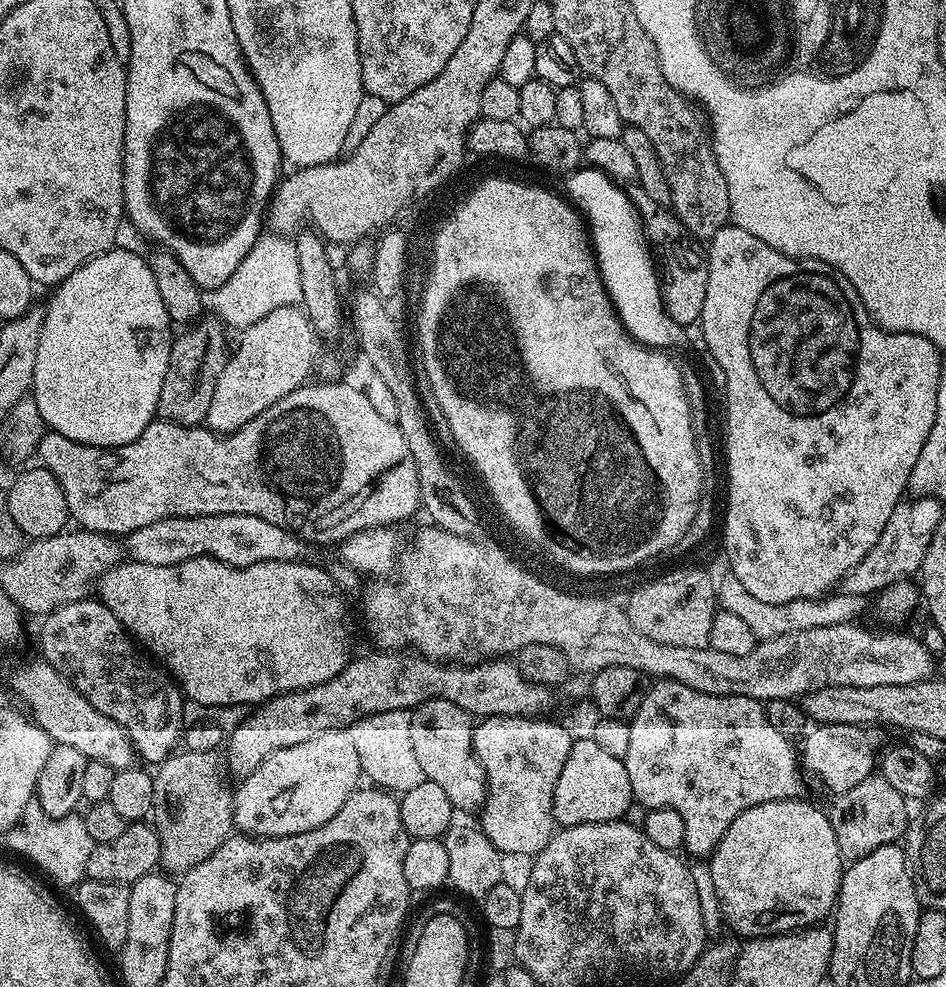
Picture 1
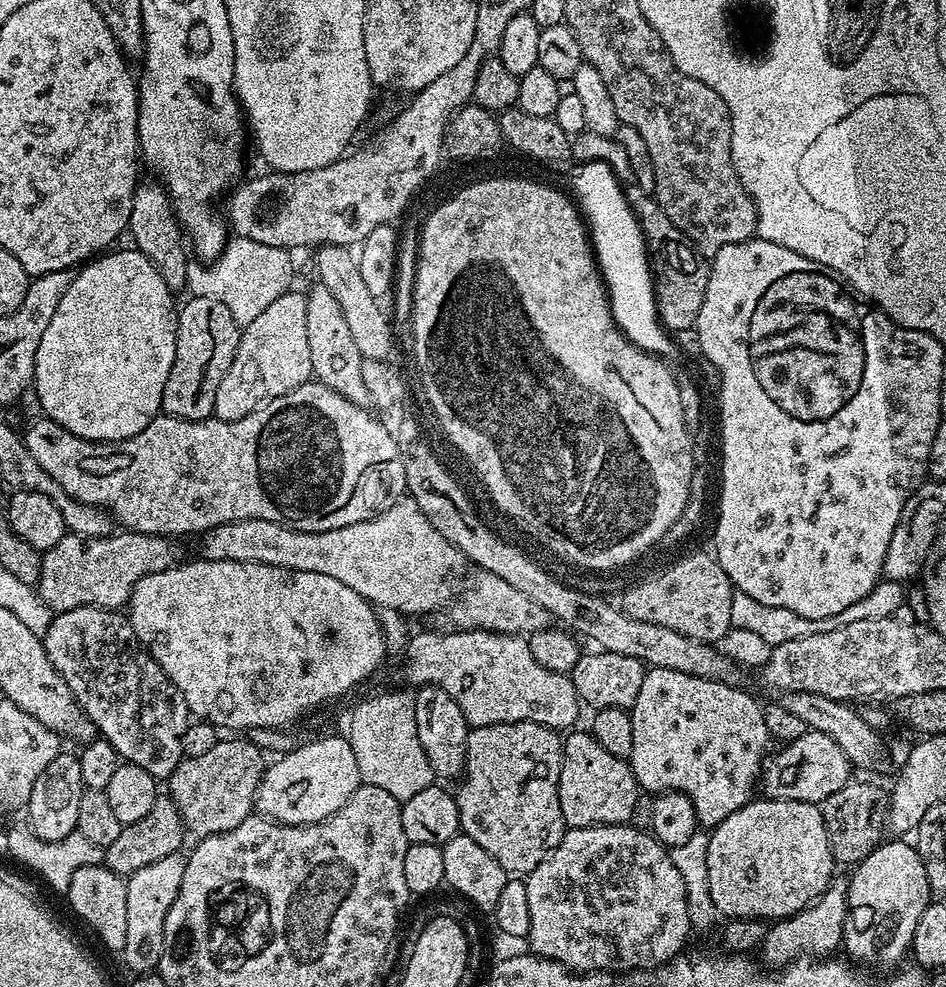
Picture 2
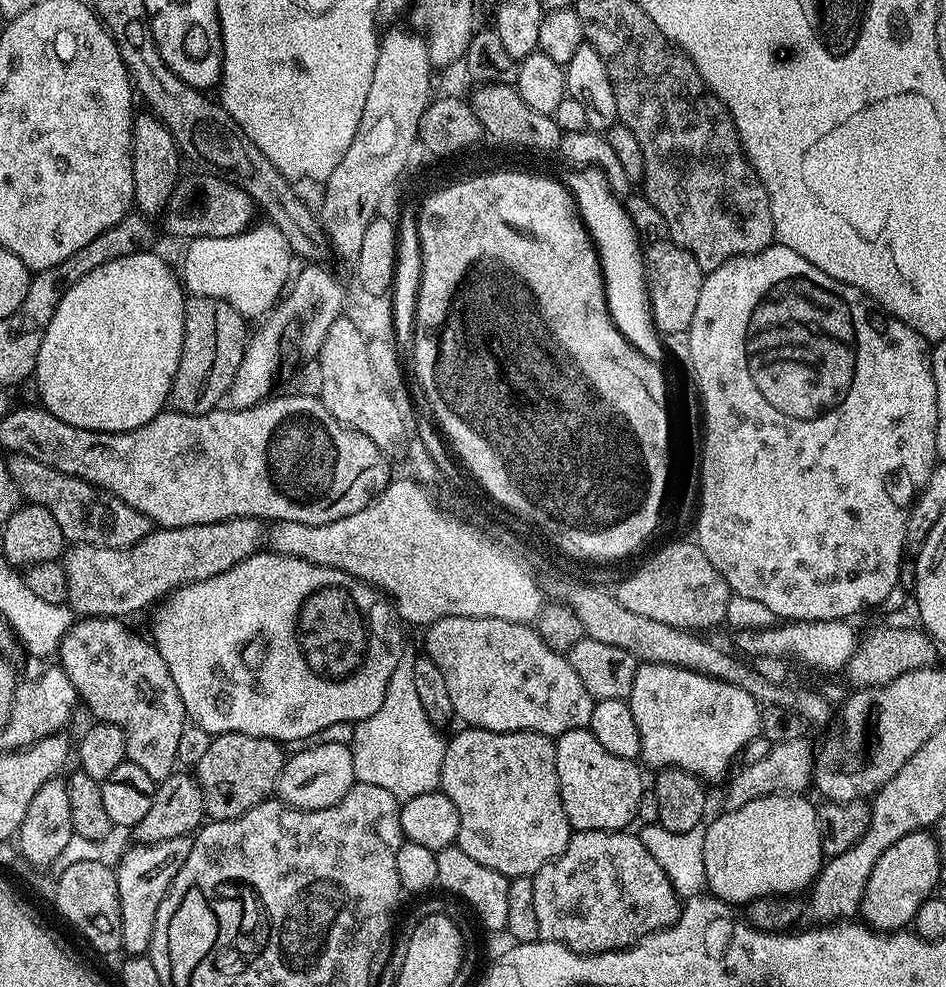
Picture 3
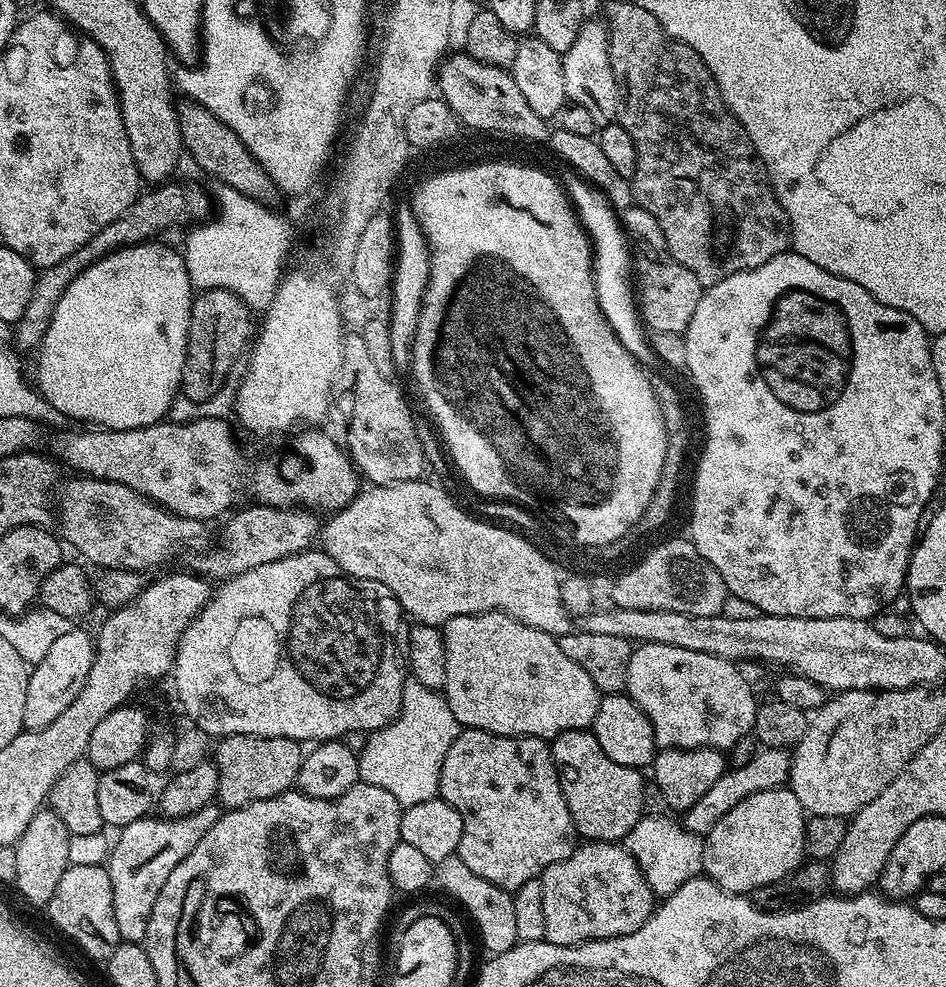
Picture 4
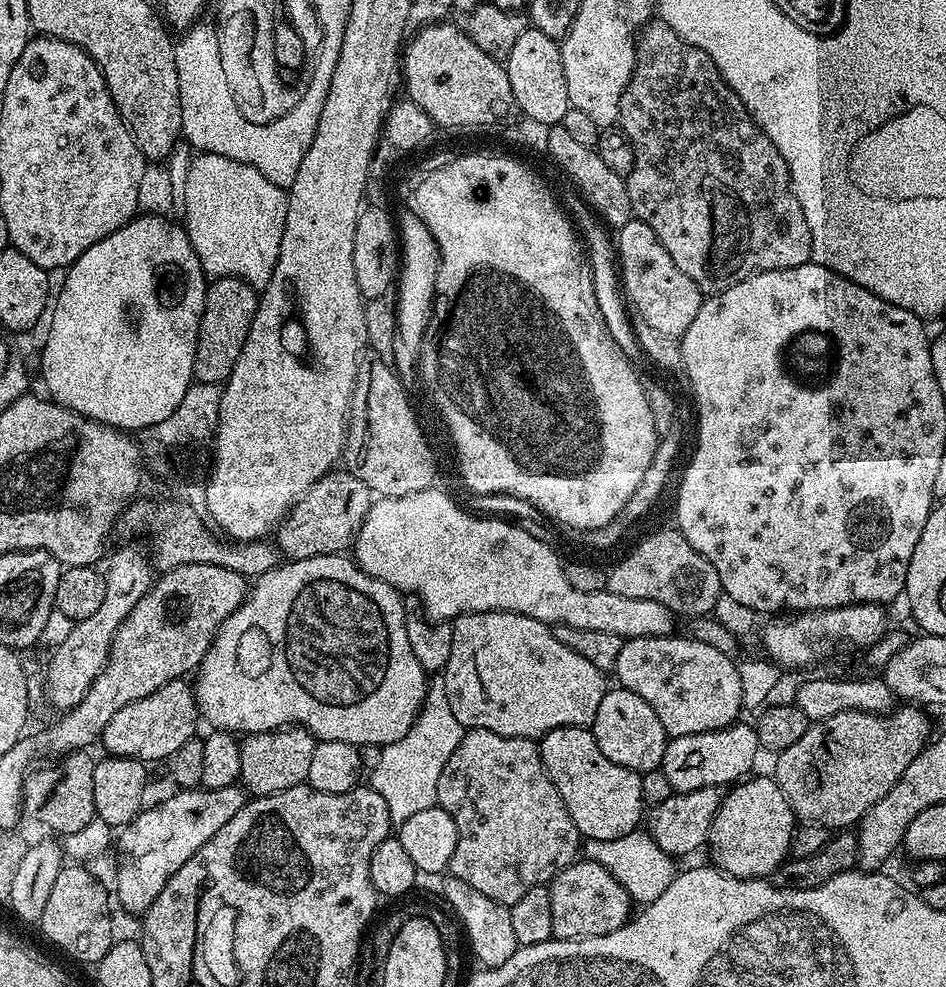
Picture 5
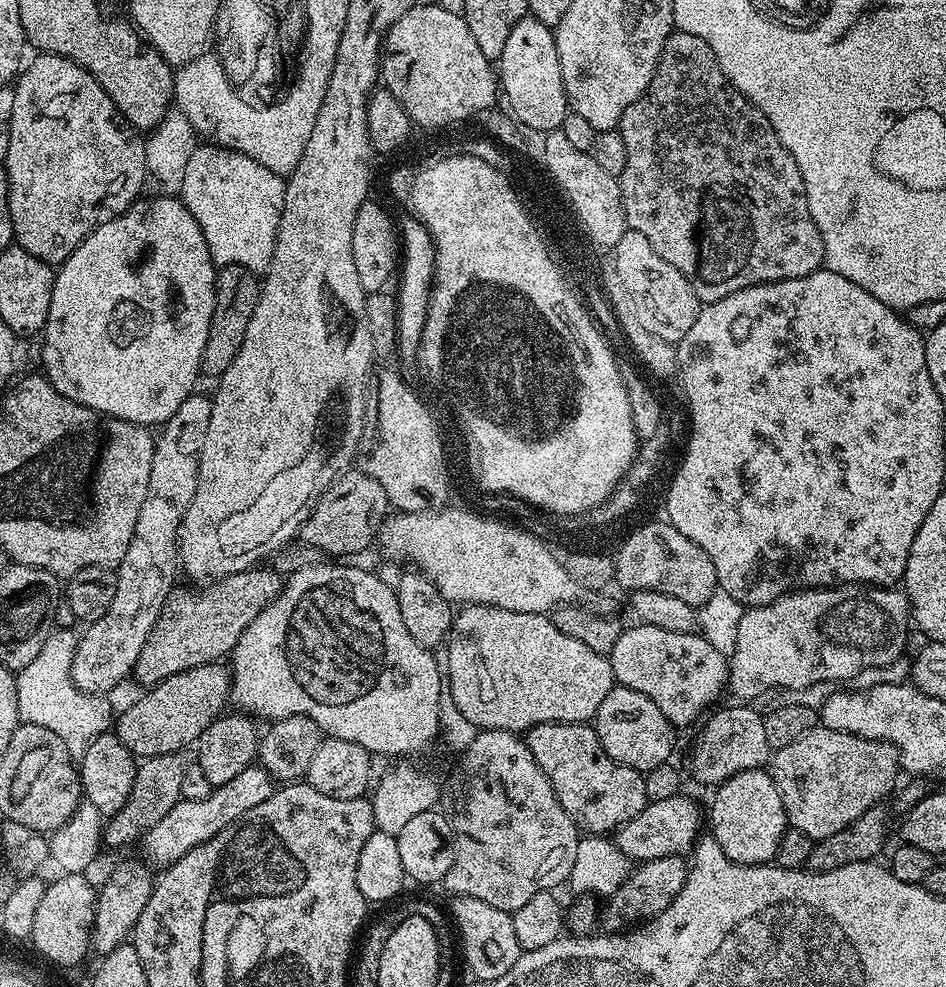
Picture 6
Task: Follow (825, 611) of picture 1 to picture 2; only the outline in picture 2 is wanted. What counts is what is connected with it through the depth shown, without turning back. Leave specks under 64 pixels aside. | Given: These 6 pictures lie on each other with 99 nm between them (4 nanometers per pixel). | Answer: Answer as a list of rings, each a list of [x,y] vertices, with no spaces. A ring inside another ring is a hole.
[[[736,594],[732,597],[730,604],[730,620],[737,628],[754,630],[754,634],[759,634],[768,645],[776,647],[782,642],[792,641],[794,638],[806,637],[808,634],[826,633],[829,630],[836,630],[840,626],[850,625],[851,622],[869,621],[871,619],[893,617],[902,605],[898,600],[876,600],[869,598],[859,600],[841,612],[841,614],[831,615],[830,618],[808,619],[795,614],[792,610],[785,610],[781,607],[765,606],[762,602],[757,602],[750,598],[750,594]]]

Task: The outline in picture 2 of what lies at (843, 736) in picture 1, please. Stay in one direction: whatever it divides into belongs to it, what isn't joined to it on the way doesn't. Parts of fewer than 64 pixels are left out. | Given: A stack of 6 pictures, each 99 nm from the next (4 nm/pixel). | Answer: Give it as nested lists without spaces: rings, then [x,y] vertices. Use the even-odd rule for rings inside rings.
[[[809,730],[802,734],[802,738],[794,738],[794,742],[779,750],[781,752],[767,761],[762,772],[762,792],[764,788],[763,795],[769,800],[801,800],[823,805],[830,794],[842,790],[842,786],[853,779],[854,765],[830,734]]]

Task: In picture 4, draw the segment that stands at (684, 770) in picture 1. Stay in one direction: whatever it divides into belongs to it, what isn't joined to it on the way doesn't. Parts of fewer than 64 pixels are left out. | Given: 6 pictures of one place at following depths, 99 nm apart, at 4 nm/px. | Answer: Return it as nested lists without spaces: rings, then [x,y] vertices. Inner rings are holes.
[[[637,643],[630,654],[626,678],[626,694],[650,718],[654,726],[657,749],[662,748],[718,748],[729,750],[756,726],[758,700],[752,697],[748,680],[737,665],[714,654],[698,654],[698,650],[681,650],[678,646]]]

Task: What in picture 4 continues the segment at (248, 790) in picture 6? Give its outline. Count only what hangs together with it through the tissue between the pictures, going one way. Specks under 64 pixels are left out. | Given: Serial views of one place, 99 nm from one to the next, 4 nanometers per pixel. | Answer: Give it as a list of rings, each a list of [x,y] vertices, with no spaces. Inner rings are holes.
[[[215,803],[208,804],[194,814],[179,816],[173,820],[161,818],[156,814],[144,816],[138,822],[130,822],[119,829],[117,838],[111,845],[106,861],[110,882],[114,886],[114,919],[118,922],[118,934],[121,941],[138,944],[143,941],[154,902],[166,886],[166,878],[174,871],[174,866],[202,842],[206,830],[218,822],[221,809]]]

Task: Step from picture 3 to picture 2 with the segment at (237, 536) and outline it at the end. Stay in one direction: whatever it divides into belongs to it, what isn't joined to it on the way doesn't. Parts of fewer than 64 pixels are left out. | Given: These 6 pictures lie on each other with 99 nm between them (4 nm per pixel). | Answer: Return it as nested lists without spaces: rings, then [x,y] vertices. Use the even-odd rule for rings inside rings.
[[[127,530],[113,531],[110,536],[65,534],[58,546],[43,553],[38,595],[53,613],[75,608],[123,609],[134,586],[146,578],[146,574],[158,574],[177,563],[178,557],[172,544],[171,539],[162,536]]]

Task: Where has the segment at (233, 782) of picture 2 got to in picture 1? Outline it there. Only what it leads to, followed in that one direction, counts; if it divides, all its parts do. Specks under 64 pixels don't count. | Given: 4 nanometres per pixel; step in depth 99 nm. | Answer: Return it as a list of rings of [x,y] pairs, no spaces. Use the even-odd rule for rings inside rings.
[[[180,750],[164,759],[168,760],[161,762],[160,769],[155,769],[152,777],[154,802],[151,819],[160,839],[159,867],[168,874],[183,874],[198,866],[198,862],[206,862],[206,858],[210,858],[222,842],[234,835],[234,788],[230,783],[225,757],[219,751]]]

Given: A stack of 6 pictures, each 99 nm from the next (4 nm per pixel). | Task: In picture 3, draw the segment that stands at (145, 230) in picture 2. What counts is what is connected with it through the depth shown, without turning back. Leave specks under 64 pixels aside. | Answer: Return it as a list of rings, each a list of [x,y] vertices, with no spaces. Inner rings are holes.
[[[137,111],[132,122],[132,169],[134,170],[134,204],[143,215],[156,218],[170,202],[170,194],[182,178],[180,145],[151,111]]]

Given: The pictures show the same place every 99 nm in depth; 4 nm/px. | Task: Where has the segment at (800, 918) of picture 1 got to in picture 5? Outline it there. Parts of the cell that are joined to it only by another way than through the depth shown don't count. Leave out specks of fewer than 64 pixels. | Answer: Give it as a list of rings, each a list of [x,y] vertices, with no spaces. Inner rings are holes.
[[[771,775],[745,779],[724,792],[718,814],[708,828],[707,847],[712,847],[711,863],[722,872],[743,880],[771,877],[789,859],[792,831],[798,817]]]

